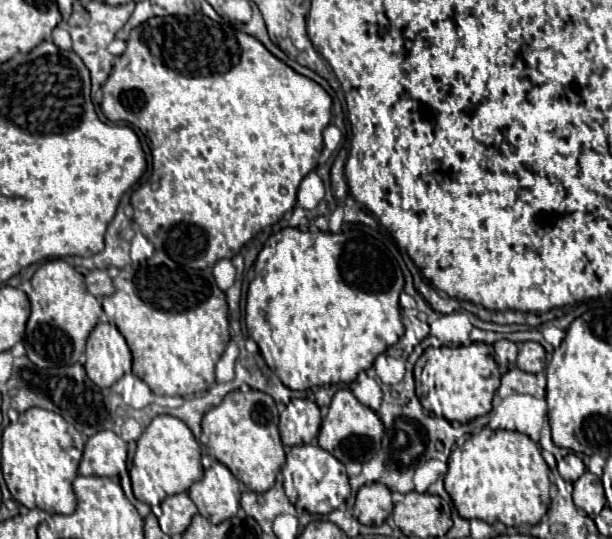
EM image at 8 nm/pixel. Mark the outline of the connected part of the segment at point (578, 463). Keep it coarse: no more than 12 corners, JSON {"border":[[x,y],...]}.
{"border":[[574,453],[557,462],[560,476],[570,483],[586,471]]}

